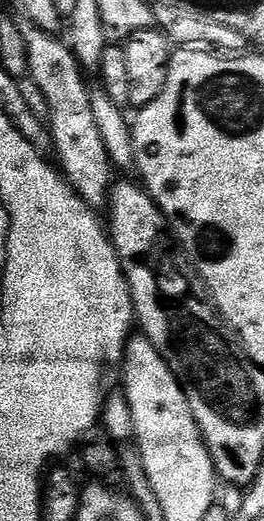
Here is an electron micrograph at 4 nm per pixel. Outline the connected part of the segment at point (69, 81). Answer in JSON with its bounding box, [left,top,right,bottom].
[18,19,113,210]

